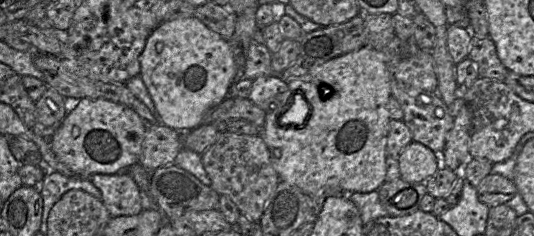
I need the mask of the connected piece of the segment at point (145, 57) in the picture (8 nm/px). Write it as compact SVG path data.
M194 16L161 22L148 36L139 57L140 76L160 116L160 123L186 133L206 121L209 112L231 92L236 64L230 44Z

